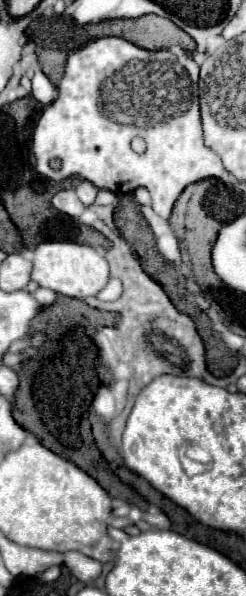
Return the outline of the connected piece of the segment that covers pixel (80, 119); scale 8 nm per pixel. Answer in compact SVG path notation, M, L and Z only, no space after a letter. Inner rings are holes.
M102 37L72 53L66 63L64 79L58 85L58 99L42 111L33 131L35 171L52 181L80 175L96 187L114 193L130 193L136 187L146 187L158 215L168 219L176 199L190 183L220 177L222 173L220 157L206 147L202 137L198 71L200 67L190 57L182 57L170 49L144 51L122 37ZM134 137L142 137L146 141L144 155L132 151L130 141Z

